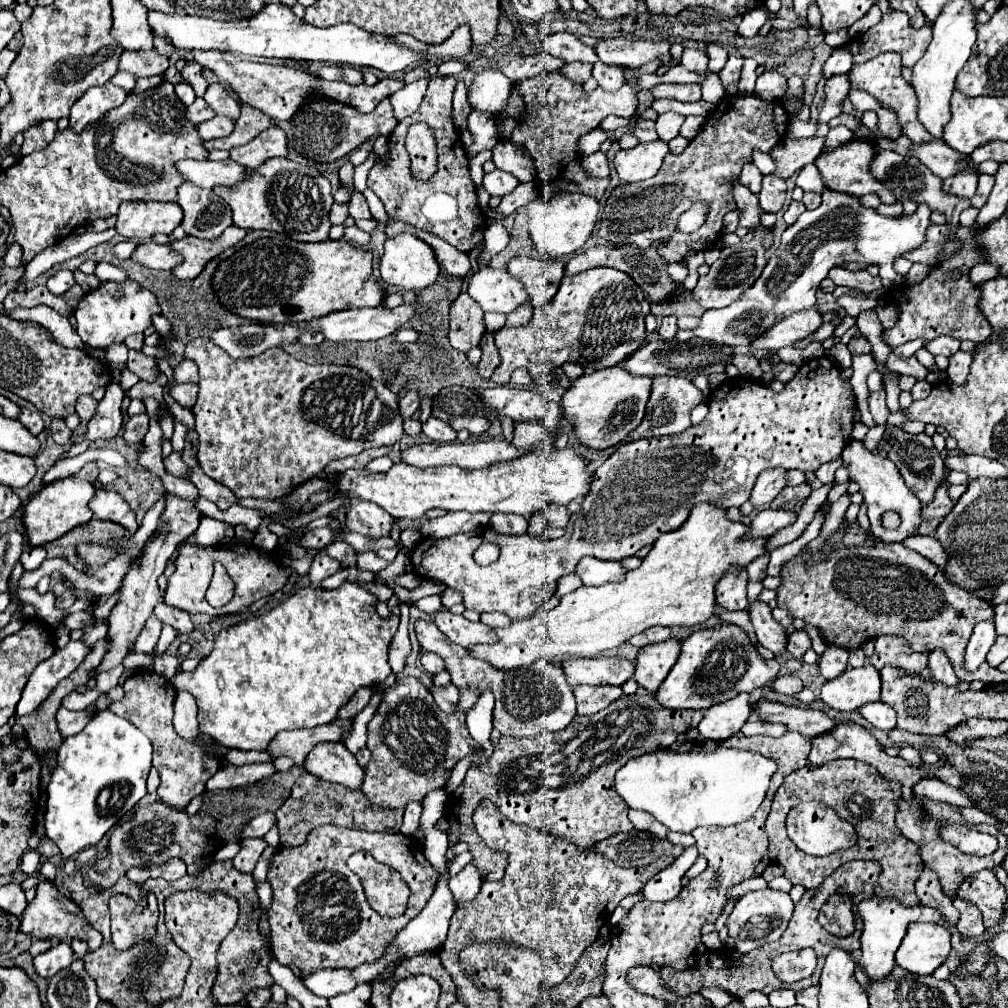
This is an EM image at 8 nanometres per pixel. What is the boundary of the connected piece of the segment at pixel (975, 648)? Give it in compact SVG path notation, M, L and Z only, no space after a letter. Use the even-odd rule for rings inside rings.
M979 622L975 626L971 640L965 648L965 656L963 656L963 666L967 672L977 670L985 662L985 656L987 656L989 648L993 646L995 638L997 638L997 632L995 632L993 622Z

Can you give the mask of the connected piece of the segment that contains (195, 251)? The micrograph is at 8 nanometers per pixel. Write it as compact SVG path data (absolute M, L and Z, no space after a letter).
M229 226L219 238L213 238L213 240L201 240L201 238L193 238L193 236L185 236L183 240L173 240L171 248L183 258L183 262L171 270L171 276L179 278L179 280L195 278L199 274L199 270L203 270L203 266L213 256L217 256L223 250L227 250L229 246L237 244L245 234L247 234L245 228Z

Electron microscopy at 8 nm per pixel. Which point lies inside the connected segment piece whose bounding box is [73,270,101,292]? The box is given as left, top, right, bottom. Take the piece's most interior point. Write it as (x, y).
(88, 283)

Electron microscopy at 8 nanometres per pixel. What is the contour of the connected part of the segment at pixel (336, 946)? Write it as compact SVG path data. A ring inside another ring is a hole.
M319 826L313 828L307 834L307 842L299 848L279 848L273 864L267 874L267 882L273 888L273 904L269 908L269 924L271 924L271 942L273 942L273 954L279 960L279 964L291 968L297 978L305 978L307 974L313 974L315 970L321 968L355 968L363 962L373 962L383 954L387 948L387 942L395 938L395 934L409 922L413 920L427 904L431 898L437 876L431 866L427 866L427 860L423 858L421 844L413 840L411 836L405 834L389 834L389 832L359 832L359 830L349 830L349 828L339 828L339 826ZM359 850L369 852L377 862L391 866L401 874L401 878L409 884L411 888L411 898L407 910L397 916L379 916L365 900L363 888L359 878L347 870L347 858Z

